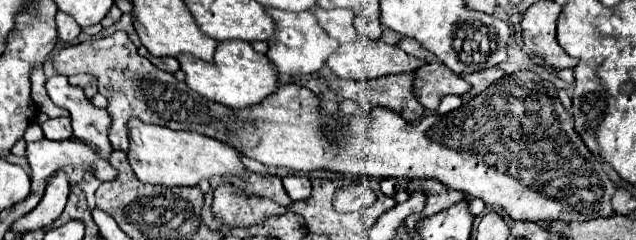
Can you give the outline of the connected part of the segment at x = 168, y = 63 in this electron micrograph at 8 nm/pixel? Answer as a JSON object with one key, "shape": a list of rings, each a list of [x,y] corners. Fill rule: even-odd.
{"shape":[[[139,47],[139,53],[141,53],[143,57],[147,57],[153,65],[157,65],[157,67],[163,69],[163,71],[169,71],[169,73],[179,71],[179,63],[177,63],[175,57],[153,57],[145,47]]]}

